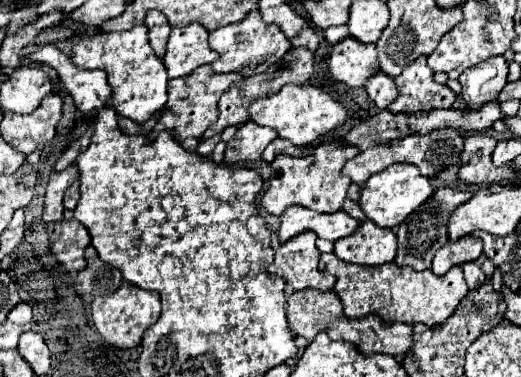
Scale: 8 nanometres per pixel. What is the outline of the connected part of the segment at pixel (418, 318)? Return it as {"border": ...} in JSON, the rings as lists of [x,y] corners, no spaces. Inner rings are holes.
{"border":[[[334,254],[320,256],[320,270],[336,276],[334,292],[344,304],[344,314],[348,318],[360,318],[370,312],[378,312],[384,320],[396,320],[404,324],[426,324],[434,326],[444,322],[456,304],[468,292],[464,274],[460,266],[452,266],[444,276],[436,276],[430,268],[418,272],[412,266],[398,266],[386,262],[382,266],[358,266],[336,258]]]}

